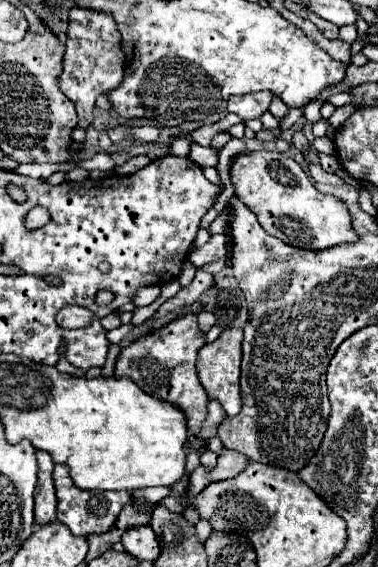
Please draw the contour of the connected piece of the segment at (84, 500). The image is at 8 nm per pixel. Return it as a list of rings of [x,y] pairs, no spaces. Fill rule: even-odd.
[[[56,464],[54,468],[54,484],[56,484],[56,496],[58,496],[58,520],[62,524],[66,524],[70,528],[70,532],[74,536],[88,536],[88,534],[104,534],[106,530],[110,530],[122,510],[122,506],[126,506],[130,502],[130,492],[122,492],[122,490],[114,490],[114,492],[106,492],[106,490],[80,490],[78,486],[74,486],[74,480],[70,478],[70,470],[66,470],[66,466]]]

